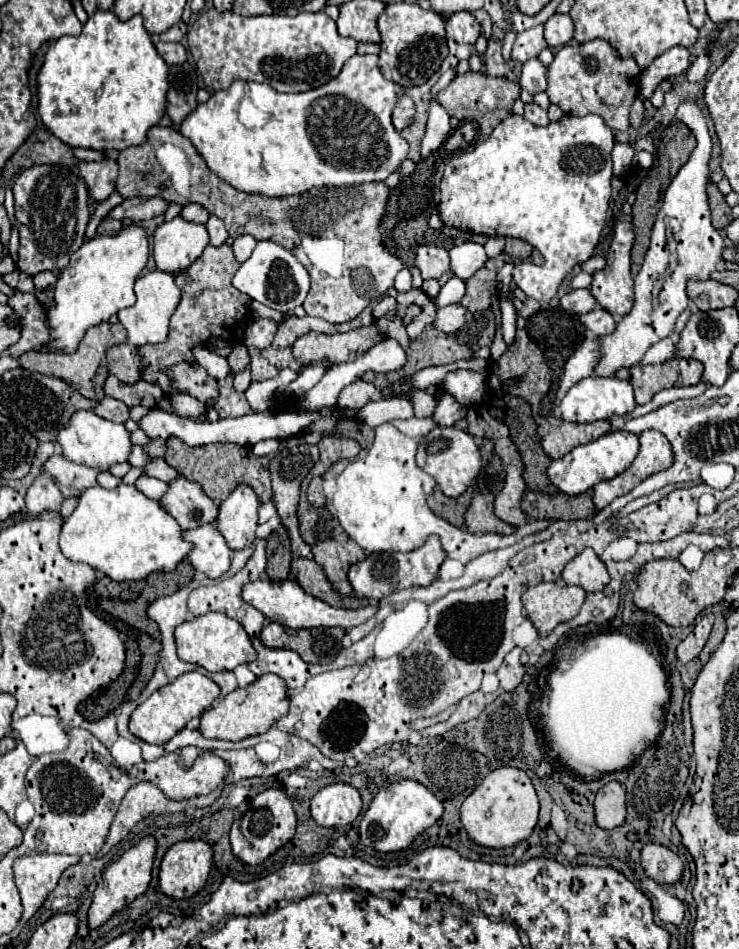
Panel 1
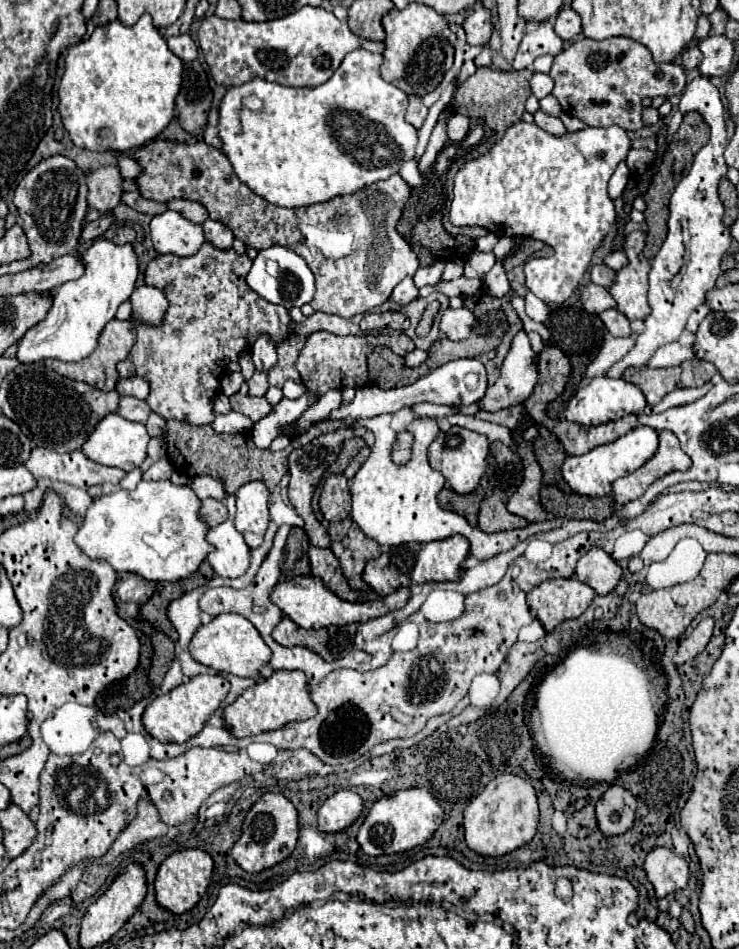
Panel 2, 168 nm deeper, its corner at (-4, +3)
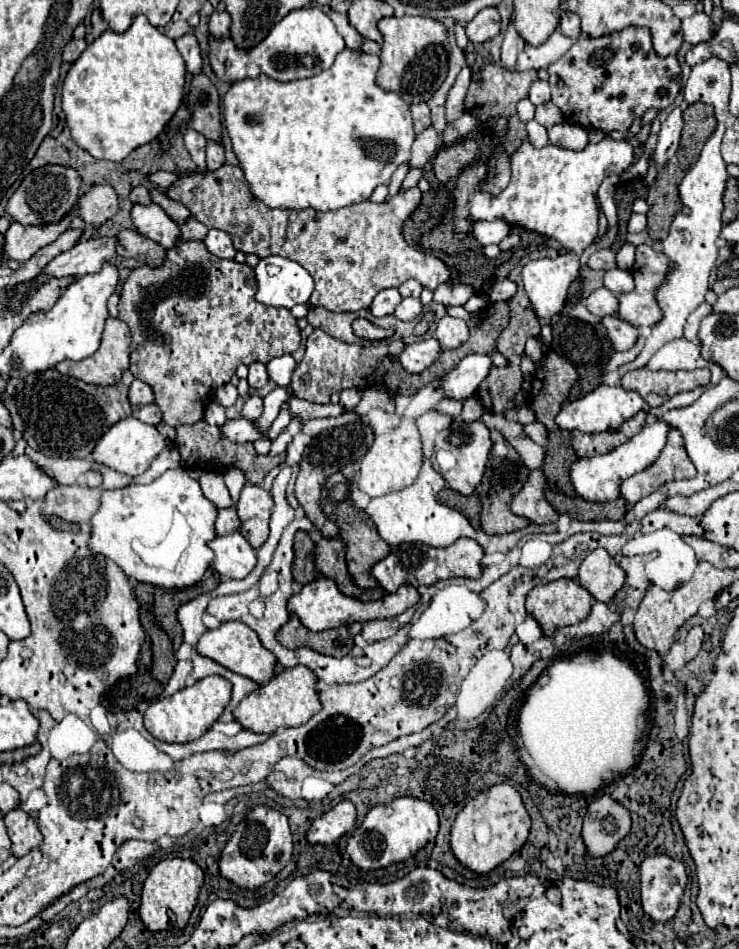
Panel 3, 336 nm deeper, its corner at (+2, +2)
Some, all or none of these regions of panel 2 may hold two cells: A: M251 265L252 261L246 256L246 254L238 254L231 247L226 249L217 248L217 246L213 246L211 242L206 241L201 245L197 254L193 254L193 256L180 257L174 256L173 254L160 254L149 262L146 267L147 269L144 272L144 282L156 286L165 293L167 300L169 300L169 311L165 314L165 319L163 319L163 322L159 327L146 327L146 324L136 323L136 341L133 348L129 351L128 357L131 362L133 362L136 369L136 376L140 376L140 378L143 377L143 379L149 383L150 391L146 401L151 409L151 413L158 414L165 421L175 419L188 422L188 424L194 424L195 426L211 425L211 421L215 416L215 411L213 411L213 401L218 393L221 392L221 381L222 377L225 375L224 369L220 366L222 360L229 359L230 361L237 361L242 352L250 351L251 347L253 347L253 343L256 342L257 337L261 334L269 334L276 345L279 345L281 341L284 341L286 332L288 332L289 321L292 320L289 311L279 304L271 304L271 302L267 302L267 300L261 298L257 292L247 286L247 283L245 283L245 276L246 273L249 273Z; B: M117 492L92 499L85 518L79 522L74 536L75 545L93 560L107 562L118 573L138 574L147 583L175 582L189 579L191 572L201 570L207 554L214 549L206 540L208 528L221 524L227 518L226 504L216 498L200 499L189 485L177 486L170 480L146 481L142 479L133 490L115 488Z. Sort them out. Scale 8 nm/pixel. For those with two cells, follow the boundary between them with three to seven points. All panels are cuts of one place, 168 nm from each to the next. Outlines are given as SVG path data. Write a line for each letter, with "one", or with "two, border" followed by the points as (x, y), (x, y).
A: one
B: two, border (200, 499), (197, 516), (208, 527)

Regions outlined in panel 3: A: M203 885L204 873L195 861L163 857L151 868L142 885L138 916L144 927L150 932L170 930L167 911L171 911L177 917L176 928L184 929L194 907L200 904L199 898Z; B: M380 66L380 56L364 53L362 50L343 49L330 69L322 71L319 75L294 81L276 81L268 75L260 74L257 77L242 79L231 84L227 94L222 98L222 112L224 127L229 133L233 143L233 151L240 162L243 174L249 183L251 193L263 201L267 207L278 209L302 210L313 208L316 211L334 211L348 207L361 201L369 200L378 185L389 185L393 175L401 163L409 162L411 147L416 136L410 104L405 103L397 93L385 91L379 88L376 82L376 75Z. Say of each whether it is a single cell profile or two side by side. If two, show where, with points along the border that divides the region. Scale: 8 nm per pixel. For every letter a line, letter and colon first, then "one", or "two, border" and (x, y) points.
A: one
B: one

